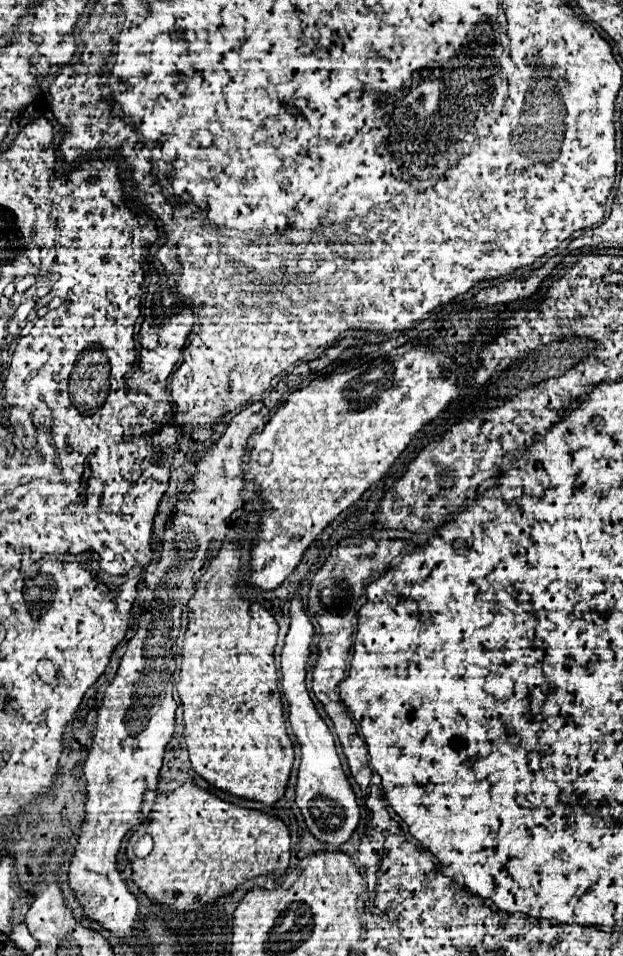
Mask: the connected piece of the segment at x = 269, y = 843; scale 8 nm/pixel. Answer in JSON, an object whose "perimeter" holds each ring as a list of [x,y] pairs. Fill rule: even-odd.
{"perimeter":[[[191,783],[167,793],[165,801],[157,805],[149,821],[145,823],[145,833],[149,833],[155,843],[147,859],[137,859],[137,855],[133,853],[133,845],[139,839],[139,835],[131,835],[127,841],[127,857],[133,869],[133,883],[153,903],[165,905],[167,909],[177,913],[195,911],[209,901],[225,897],[233,893],[239,885],[243,885],[247,879],[253,879],[257,875],[283,875],[289,865],[291,837],[287,825],[281,819],[255,809],[243,809],[233,803],[221,801],[213,793],[199,789]]]}

